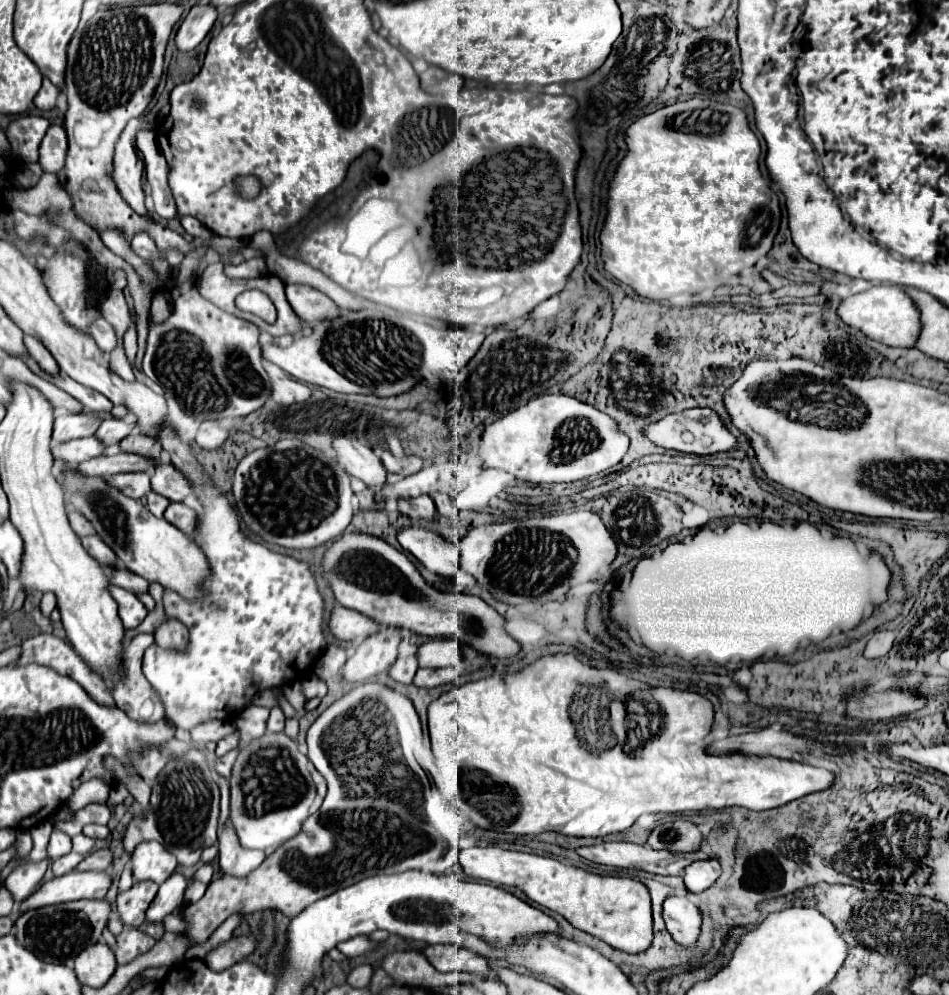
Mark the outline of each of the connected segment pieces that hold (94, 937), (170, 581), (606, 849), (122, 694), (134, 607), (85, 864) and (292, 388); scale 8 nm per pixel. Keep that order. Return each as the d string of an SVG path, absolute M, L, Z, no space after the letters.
M75 900L75 902L63 902L63 904L51 904L35 910L27 910L17 916L17 940L31 950L37 958L51 964L63 964L73 966L75 956L85 948L91 946L91 942L99 942L103 930L107 928L111 914L111 904L103 900Z
M57 460L53 468L59 484L67 492L67 502L93 524L95 532L117 554L127 570L149 582L159 582L161 586L179 592L183 598L199 594L199 582L205 574L209 574L209 566L203 552L197 550L195 542L189 542L179 528L165 518L155 518L139 500L121 494L103 476L85 476L77 470L77 466Z
M603 842L597 846L577 848L577 854L605 866L617 866L617 868L635 868L645 870L661 876L677 876L681 874L689 864L709 858L705 852L697 850L693 854L665 854L647 846L631 844L631 842Z
M139 632L127 646L123 656L123 678L117 686L113 686L113 700L115 706L121 708L131 720L155 724L165 718L165 710L157 692L151 684L143 678L141 672L141 658L147 646L155 640L151 634Z
M109 586L109 594L115 598L119 604L119 618L125 626L125 630L135 630L147 616L147 608L141 606L141 602L135 598L133 592L119 588L119 586Z
M101 848L83 858L83 862L77 866L77 870L107 870L113 862L111 848Z
M263 360L263 366L271 378L273 386L273 398L277 404L289 406L293 402L305 402L311 396L311 388L303 382L293 380L289 374L285 374L279 366L275 366L269 360Z

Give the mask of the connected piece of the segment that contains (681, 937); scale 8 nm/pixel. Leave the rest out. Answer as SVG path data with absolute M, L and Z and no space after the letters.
M669 896L663 902L663 920L677 944L693 944L699 936L701 914L687 896Z

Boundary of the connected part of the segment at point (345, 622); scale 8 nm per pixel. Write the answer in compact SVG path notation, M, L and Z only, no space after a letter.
M335 606L333 614L331 614L329 628L339 640L353 642L353 640L365 640L367 636L377 634L377 630L381 626L365 614L359 614L355 610L349 610L343 606Z

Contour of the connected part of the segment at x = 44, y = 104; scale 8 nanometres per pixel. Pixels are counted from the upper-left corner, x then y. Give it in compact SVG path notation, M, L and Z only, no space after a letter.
M43 78L43 86L39 90L39 94L35 96L35 106L39 110L51 110L57 106L57 98L59 98L59 86L55 86L49 78Z

